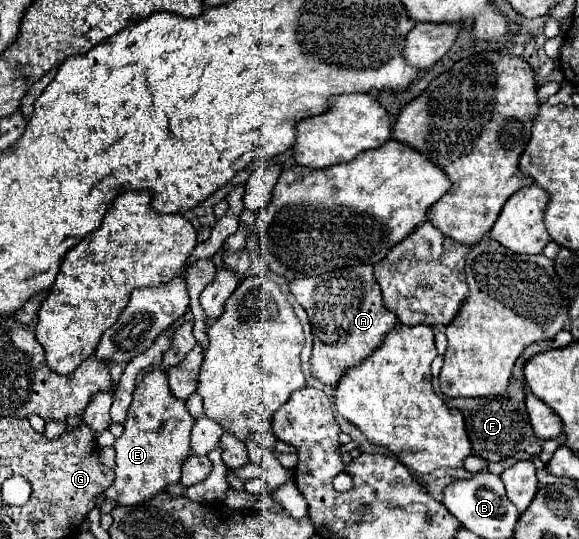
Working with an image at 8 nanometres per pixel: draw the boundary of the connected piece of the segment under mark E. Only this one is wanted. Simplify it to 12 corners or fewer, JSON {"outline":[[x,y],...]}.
{"outline":[[146,372],[114,442],[106,498],[134,506],[180,482],[194,424]]}

